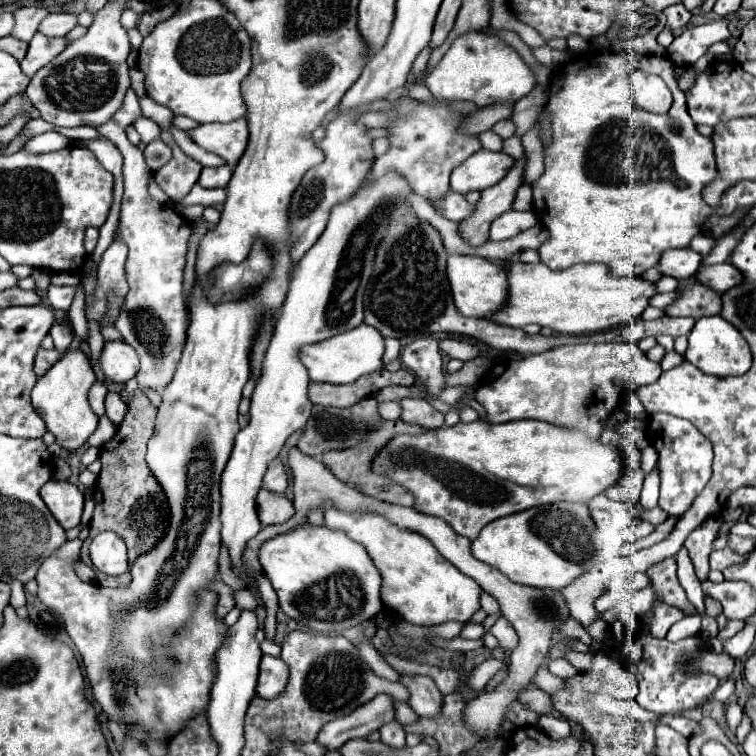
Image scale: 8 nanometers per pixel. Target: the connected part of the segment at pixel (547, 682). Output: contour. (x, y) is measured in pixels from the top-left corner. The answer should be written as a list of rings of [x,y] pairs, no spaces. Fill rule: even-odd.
[[[544,665],[535,674],[533,683],[551,696],[565,686],[564,680],[553,676]]]

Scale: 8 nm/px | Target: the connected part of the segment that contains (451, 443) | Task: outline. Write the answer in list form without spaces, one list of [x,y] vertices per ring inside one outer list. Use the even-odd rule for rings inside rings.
[[[477,420],[469,424],[459,422],[451,428],[441,426],[421,434],[397,434],[377,452],[371,470],[407,488],[415,496],[415,510],[443,518],[457,534],[475,540],[479,530],[495,518],[561,500],[589,502],[593,496],[603,494],[621,478],[621,452],[587,438],[579,430],[549,426],[541,420],[515,420],[505,424]]]

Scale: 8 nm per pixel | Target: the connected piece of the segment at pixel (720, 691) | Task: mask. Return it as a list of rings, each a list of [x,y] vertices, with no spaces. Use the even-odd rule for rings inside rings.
[[[725,680],[719,684],[719,688],[715,690],[715,694],[713,694],[713,698],[715,700],[721,700],[721,702],[725,702],[725,700],[729,700],[731,698],[731,694],[735,692],[735,682],[733,680]]]

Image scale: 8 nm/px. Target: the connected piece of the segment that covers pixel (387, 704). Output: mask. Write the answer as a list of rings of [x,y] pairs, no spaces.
[[[377,694],[377,698],[369,700],[363,706],[357,706],[357,710],[353,710],[351,714],[327,722],[319,730],[315,742],[333,752],[353,738],[367,738],[369,732],[379,730],[393,718],[393,698],[389,694]]]

